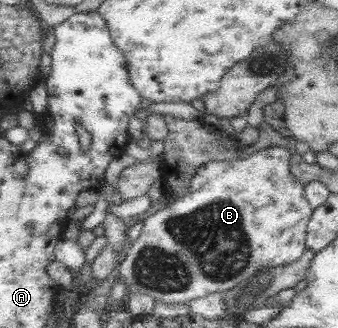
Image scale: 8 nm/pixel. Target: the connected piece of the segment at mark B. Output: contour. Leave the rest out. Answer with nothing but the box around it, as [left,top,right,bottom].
[116,147,315,304]

